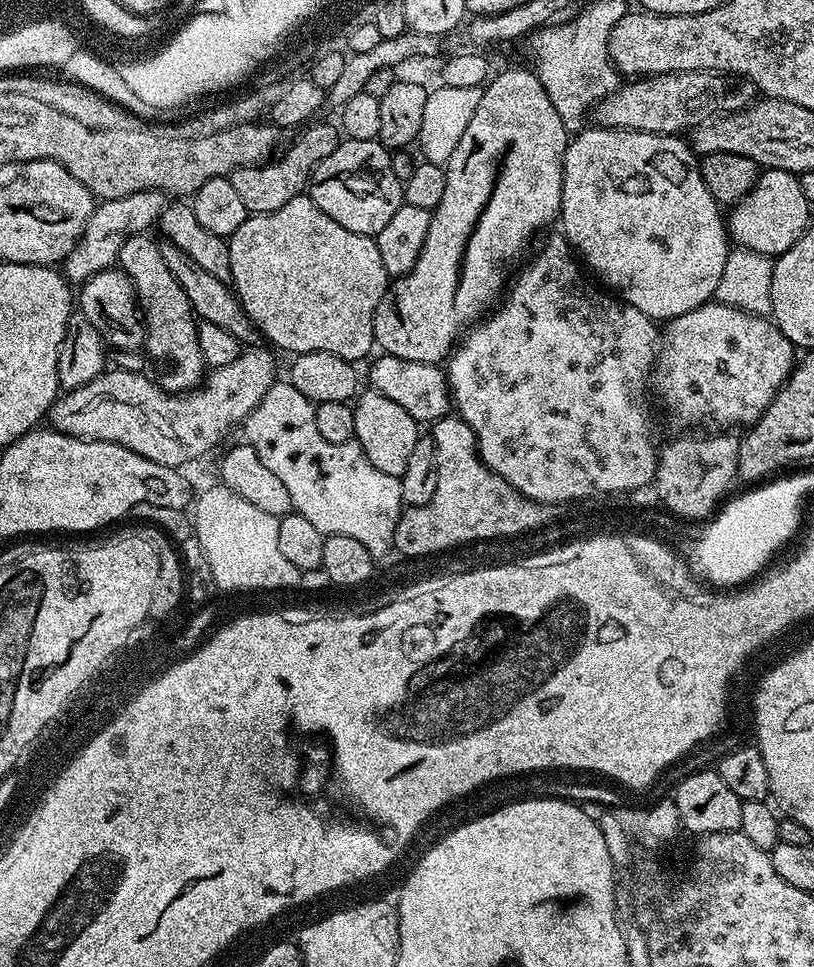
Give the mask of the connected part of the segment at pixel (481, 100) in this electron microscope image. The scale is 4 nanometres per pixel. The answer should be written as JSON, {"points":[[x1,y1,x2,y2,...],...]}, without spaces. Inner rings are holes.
{"points":[[508,68,491,77,479,93,474,118,466,122,454,154,443,165,446,174,446,190,442,202,431,209,430,226,422,242,416,264,404,276,395,277,388,290,378,302,374,314,374,340,381,353,406,358,410,362,440,364,447,361,451,351,463,337,466,330,456,330,452,320,452,294,456,275,462,271,458,266,458,254,462,244,473,235,473,228,482,211,488,206,484,196,489,194,494,158,500,154,508,140,528,140,532,132,552,132,563,126,550,102,550,94,528,68]]}

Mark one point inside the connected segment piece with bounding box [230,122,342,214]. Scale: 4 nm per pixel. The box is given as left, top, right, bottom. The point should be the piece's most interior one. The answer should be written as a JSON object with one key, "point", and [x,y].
{"point":[263,188]}

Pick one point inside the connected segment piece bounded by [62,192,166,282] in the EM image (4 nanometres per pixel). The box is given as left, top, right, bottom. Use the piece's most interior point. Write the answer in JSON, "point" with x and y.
{"point":[113,221]}

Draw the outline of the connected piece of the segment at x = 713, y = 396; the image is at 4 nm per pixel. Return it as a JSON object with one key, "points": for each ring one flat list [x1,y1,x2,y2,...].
{"points":[[709,302,698,306,694,310,690,310,686,314,676,316,673,320,667,321,666,327,662,332,662,347,654,369,654,392,664,399,664,408,677,420,680,424,690,424,689,426,705,426,704,424,717,424,715,426,720,430,732,430,735,424,744,424,743,426,751,426,760,419,760,415,766,410,766,406,770,406,770,402,774,398,774,394,788,380,788,375,792,373,792,369,798,360,797,349,786,338,786,334,782,334,782,330,778,330,778,326,768,316,755,316,749,312,738,310,729,304,721,304,719,302]]}

